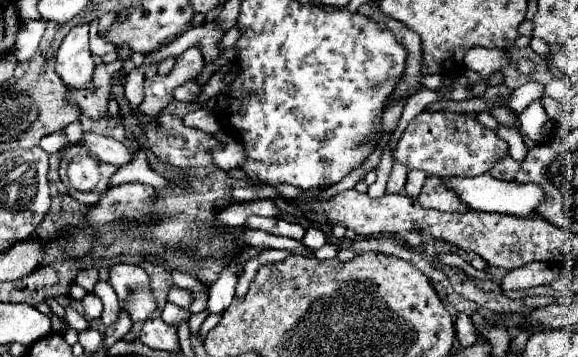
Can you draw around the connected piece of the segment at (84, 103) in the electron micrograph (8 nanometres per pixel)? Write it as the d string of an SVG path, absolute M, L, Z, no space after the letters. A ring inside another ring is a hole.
M125 53L123 57L119 55L113 63L101 63L95 67L95 75L93 75L95 91L93 93L75 91L75 89L69 91L71 101L75 101L87 117L107 119L107 101L111 99L111 87L109 87L111 75L123 67L123 63L125 63L125 59L129 59L129 55L131 53Z

